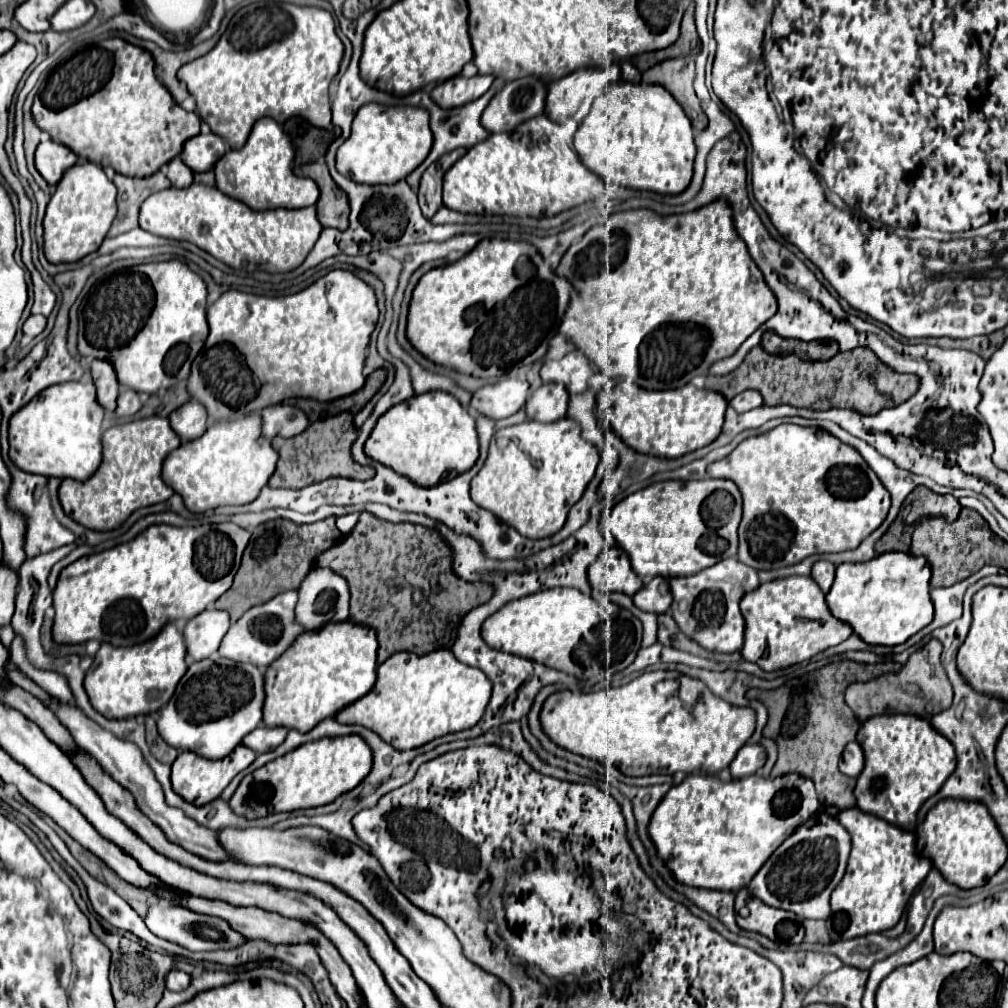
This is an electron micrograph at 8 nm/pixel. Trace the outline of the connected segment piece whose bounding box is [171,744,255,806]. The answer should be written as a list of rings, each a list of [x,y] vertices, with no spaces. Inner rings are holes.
[[[239,744],[229,756],[221,758],[221,760],[209,760],[203,758],[195,752],[181,752],[179,758],[173,762],[171,766],[171,782],[173,782],[173,790],[187,802],[195,804],[195,806],[203,806],[209,804],[211,800],[219,798],[221,792],[225,790],[225,786],[247,766],[251,766],[251,762],[255,760],[255,754],[245,748],[243,744]]]

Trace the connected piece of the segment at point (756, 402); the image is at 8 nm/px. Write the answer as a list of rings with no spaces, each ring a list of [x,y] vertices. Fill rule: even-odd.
[[[745,390],[741,394],[737,394],[733,400],[729,400],[729,404],[737,410],[737,412],[747,412],[751,408],[757,408],[763,404],[763,396],[759,392],[753,390]]]

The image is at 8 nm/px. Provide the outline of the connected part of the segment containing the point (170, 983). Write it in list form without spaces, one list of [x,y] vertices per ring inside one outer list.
[[[171,970],[171,972],[167,974],[167,980],[165,980],[167,988],[173,990],[173,992],[185,990],[185,988],[189,986],[189,982],[191,982],[191,976],[185,974],[185,972],[181,972],[181,970]]]

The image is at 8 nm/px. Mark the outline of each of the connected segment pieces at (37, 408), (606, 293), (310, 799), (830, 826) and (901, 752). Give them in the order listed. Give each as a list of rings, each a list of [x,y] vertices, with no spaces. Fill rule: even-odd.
[[[69,382],[45,388],[9,422],[9,456],[25,472],[55,478],[89,480],[101,466],[101,422],[105,410],[97,402],[95,384]]]
[[[723,198],[713,200],[713,202],[705,204],[703,208],[693,210],[693,212],[673,214],[673,216],[661,216],[649,208],[615,212],[615,214],[607,216],[603,224],[593,226],[581,240],[571,244],[571,248],[561,258],[557,274],[565,276],[577,288],[577,298],[571,302],[571,306],[569,306],[569,310],[561,322],[559,332],[569,336],[569,340],[575,342],[575,346],[579,350],[583,350],[585,356],[591,358],[593,364],[599,366],[607,378],[613,378],[613,380],[615,378],[627,378],[627,380],[633,380],[633,382],[637,382],[649,390],[681,388],[681,386],[689,384],[691,378],[705,376],[713,362],[731,356],[741,346],[743,340],[747,340],[765,320],[769,320],[777,312],[777,300],[773,296],[773,290],[765,284],[763,272],[757,268],[757,264],[749,256],[745,242],[737,234],[735,222],[733,222],[733,210],[731,210],[729,202]]]
[[[351,734],[307,742],[293,752],[255,770],[253,776],[255,780],[269,782],[273,786],[273,812],[293,812],[311,806],[323,806],[327,802],[333,802],[337,796],[353,790],[369,774],[371,764],[373,752],[369,744],[365,744],[365,740],[361,740],[359,736]]]
[[[817,812],[801,828],[797,828],[797,832],[793,836],[789,836],[769,856],[769,860],[761,866],[761,870],[755,874],[755,878],[751,880],[751,884],[747,888],[749,888],[749,892],[753,896],[761,898],[765,904],[769,904],[773,908],[791,910],[799,918],[827,920],[831,916],[831,904],[829,904],[831,892],[837,888],[837,884],[841,882],[841,878],[845,874],[849,852],[851,852],[851,836],[849,836],[849,832],[845,832],[845,828],[841,828],[841,822],[835,820],[835,816],[831,816],[827,812]]]
[[[883,714],[869,718],[861,724],[857,742],[865,752],[865,768],[855,786],[857,808],[903,830],[915,830],[919,808],[927,798],[939,792],[957,766],[955,746],[939,734],[929,720],[905,714]],[[875,778],[885,780],[885,788],[877,794],[871,792],[871,780]]]

